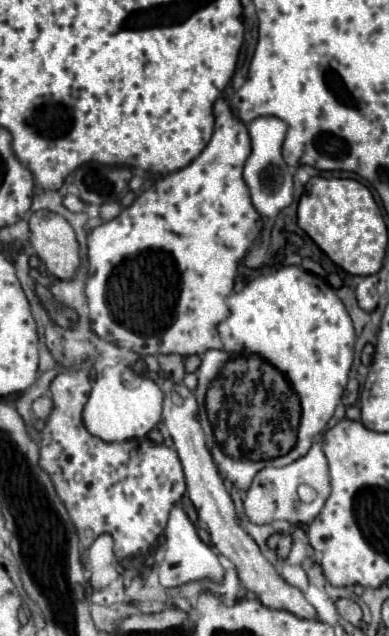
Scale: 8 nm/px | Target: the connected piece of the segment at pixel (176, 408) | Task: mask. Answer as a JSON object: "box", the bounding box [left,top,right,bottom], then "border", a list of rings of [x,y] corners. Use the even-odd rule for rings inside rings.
{"box":[162,372,318,620],"border":[[[162,372],[162,392],[164,392],[164,424],[174,440],[176,452],[180,456],[180,462],[184,466],[184,474],[186,474],[186,486],[188,486],[188,496],[192,500],[192,504],[198,510],[198,518],[204,522],[204,526],[208,528],[210,536],[212,536],[212,544],[216,546],[216,550],[226,556],[238,570],[238,578],[242,584],[242,590],[254,594],[264,606],[268,608],[280,608],[280,610],[288,610],[300,618],[312,618],[318,620],[318,614],[314,610],[312,604],[308,604],[304,600],[304,594],[290,586],[278,572],[276,568],[262,556],[258,544],[240,528],[238,524],[238,516],[234,510],[234,502],[226,490],[224,478],[220,476],[208,448],[204,442],[204,434],[198,422],[198,404],[194,398],[194,392],[188,390],[184,384],[172,382],[170,378],[166,378]]]}

